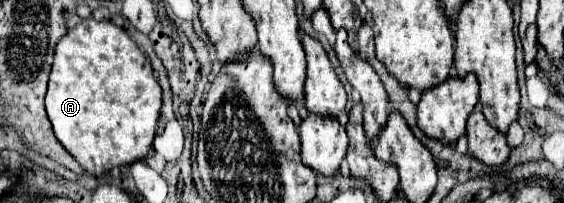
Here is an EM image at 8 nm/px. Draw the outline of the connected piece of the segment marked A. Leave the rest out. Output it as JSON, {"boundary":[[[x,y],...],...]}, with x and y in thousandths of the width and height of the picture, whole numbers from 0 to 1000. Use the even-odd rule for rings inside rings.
{"boundary":[[[156,84],[103,202],[82,448],[82,557],[99,685],[128,773],[135,773],[149,842],[184,862],[199,823],[255,793],[273,704],[284,527],[287,438],[270,360],[270,320],[223,143],[202,123],[199,103],[170,103]]]}

